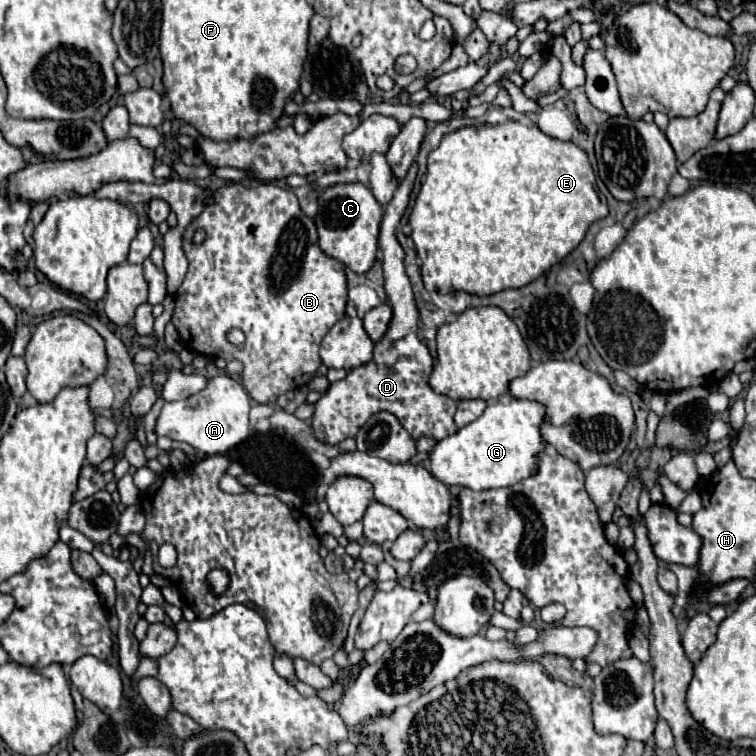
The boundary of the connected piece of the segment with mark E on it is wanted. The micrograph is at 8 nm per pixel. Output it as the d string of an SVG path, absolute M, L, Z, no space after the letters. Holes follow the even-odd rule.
M490 106L486 113L486 123L482 127L464 127L458 129L454 133L444 135L442 143L438 149L434 149L428 155L428 171L426 171L426 179L420 187L420 193L416 197L416 203L412 207L410 213L410 225L412 225L412 241L416 245L416 253L422 259L422 279L424 279L424 287L428 291L438 291L438 293L450 293L450 291L466 291L472 295L494 295L498 291L504 289L518 289L524 287L528 283L532 283L534 279L538 279L544 271L548 271L552 265L560 263L568 253L572 253L580 241L584 239L588 227L606 217L608 215L608 205L600 201L598 193L596 193L596 175L590 164L586 151L578 149L574 143L564 143L558 141L554 137L544 135L535 125L537 122L536 113L519 113L512 107L502 108L499 106ZM492 129L492 137L496 137L494 141L502 143L500 147L488 147L488 135Z

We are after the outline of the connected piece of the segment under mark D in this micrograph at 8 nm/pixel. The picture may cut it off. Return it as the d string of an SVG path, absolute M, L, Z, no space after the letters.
M412 163L408 175L404 177L392 201L388 203L380 225L380 249L382 249L382 265L384 265L384 279L386 279L384 287L394 311L388 331L376 343L372 361L352 369L346 375L346 379L332 383L324 391L324 395L314 403L310 431L318 441L326 445L338 445L346 437L356 437L358 429L378 411L388 411L396 415L414 441L418 441L420 437L432 437L434 441L440 441L458 431L454 423L456 403L446 395L434 393L428 385L428 377L434 369L434 359L428 347L418 339L418 323L420 323L418 307L414 301L408 275L404 271L404 249L396 239L396 227L408 207L416 173L418 173L418 165Z

